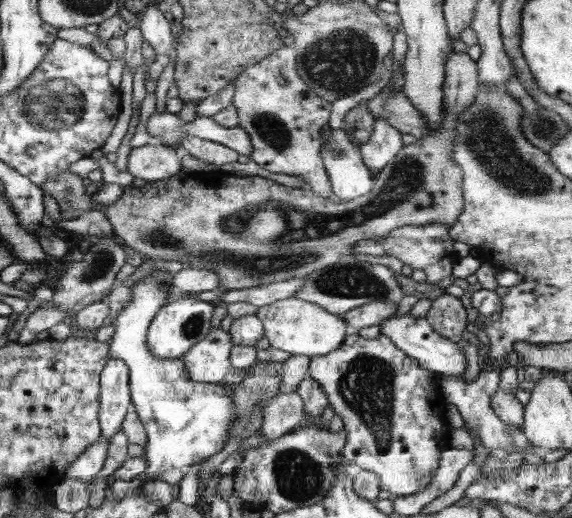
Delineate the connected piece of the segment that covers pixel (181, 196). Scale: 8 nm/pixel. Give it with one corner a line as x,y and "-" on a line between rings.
453,50
450,54
448,54
447,73
445,75
445,83
444,83
444,89
443,89
445,93
443,106
445,106
445,110
448,111
448,115
446,116
448,117
448,119
445,120
444,127
441,128
441,131
439,133
433,133
433,135
422,136
421,138
417,139
417,142
415,144
404,146
403,149
401,149
401,152
398,154
398,157
395,157
381,172
378,173
377,177
375,177
373,190
371,191
371,193
365,196
353,199
351,200
351,202
333,203
333,201
329,200
328,198
323,199
323,197
319,197
319,195
315,195
313,191
304,190
301,188
293,189
293,187
285,187
283,185
279,185
279,183
276,183
275,181
264,179
263,177
258,177
257,175
253,175
253,177
248,177
248,176
240,176
235,173
226,173
223,171
203,172
199,175
198,174
194,175
192,173
181,171
176,176
169,177
169,179
165,181
160,180
155,182
149,182
144,187
135,187
135,186
124,187
123,193
121,193
121,197
119,197
119,199
117,199
117,201
115,201
114,203
111,203
111,205
102,205
102,210
103,210
103,213
105,213
105,217
111,222
114,235
119,237
119,239
123,241
123,245
127,245
127,247
131,247
133,251
136,251
137,253
141,254
142,257
144,257
145,259
178,261
178,262
181,262
185,268
192,268
197,270
199,269
213,270
216,273
219,273
221,289
227,289
227,290
249,289
249,287
257,287
259,285
277,283
278,281
287,281
288,279
293,279
294,277
305,277
311,272
317,272
317,269
328,268
331,265
337,264
344,256
351,256
351,254
355,254
353,250
353,246
355,245
355,243
357,243
357,241
361,241
361,239
368,239
368,237
377,237
377,235
383,238
387,236
390,231
393,231
394,229
397,229
398,227
405,226
405,225
444,223
444,224
449,224
451,227
451,225
453,225
457,221
457,218
461,215
461,213
463,213
464,204
463,204
463,189
462,189
462,179
463,179
462,170
461,170
461,167
459,167
459,165
455,165
455,161
453,161
453,148
455,148
455,136
457,136
456,123
457,123
457,118
459,118
459,114
461,114
461,112
465,112
465,110
474,101
476,101
476,97
480,88
481,88
481,81
479,80
478,65
476,64
476,61
471,59
471,56
467,54
466,50
465,52
455,52

